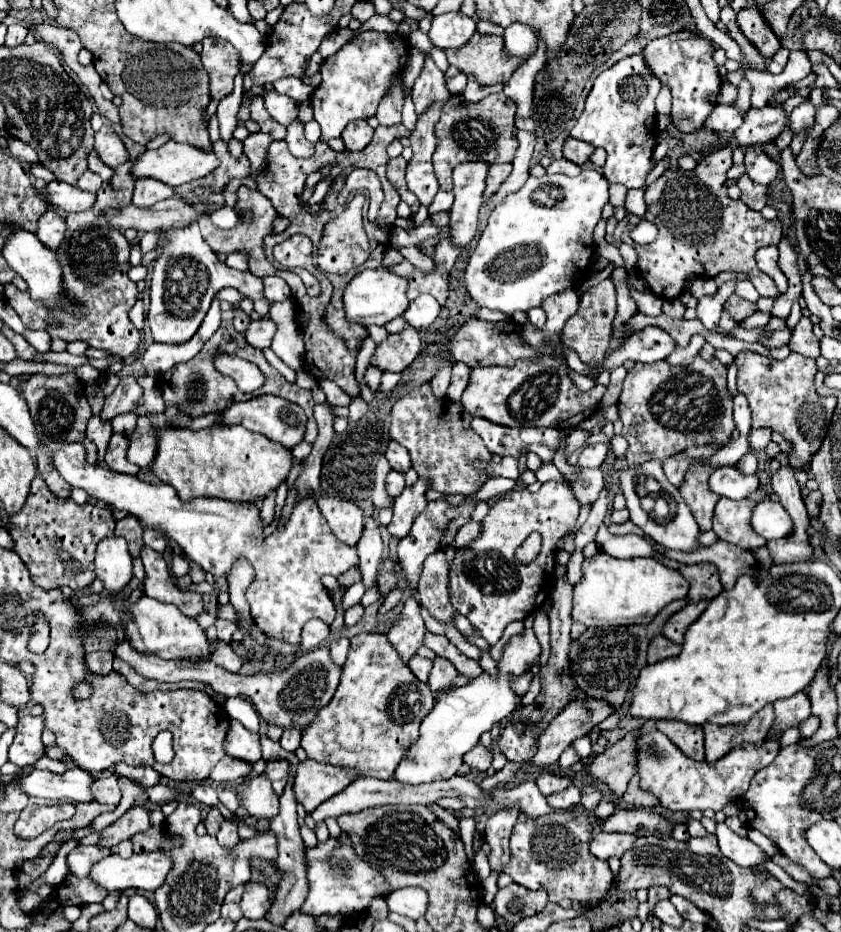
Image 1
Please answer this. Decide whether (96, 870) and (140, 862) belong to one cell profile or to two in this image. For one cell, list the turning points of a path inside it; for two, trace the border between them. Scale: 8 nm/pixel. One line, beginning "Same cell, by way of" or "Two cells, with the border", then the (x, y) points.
Same cell, by way of (118, 867)

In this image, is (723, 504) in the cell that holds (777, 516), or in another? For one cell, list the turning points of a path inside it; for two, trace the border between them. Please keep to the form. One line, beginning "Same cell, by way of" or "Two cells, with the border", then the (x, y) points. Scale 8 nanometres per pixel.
Two cells, with the border (756, 503), (752, 510), (752, 517), (750, 522), (753, 531), (756, 531), (757, 535), (761, 535), (761, 537), (764, 537), (767, 541)

